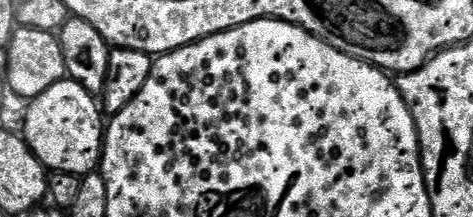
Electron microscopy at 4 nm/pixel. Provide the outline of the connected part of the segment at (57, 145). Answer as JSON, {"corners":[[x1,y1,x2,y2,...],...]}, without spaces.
{"corners":[[65,78,49,86,48,90,25,106,26,121,20,127,21,135,32,154,36,154,47,170,84,177,99,167,104,139,104,112,95,93]]}

